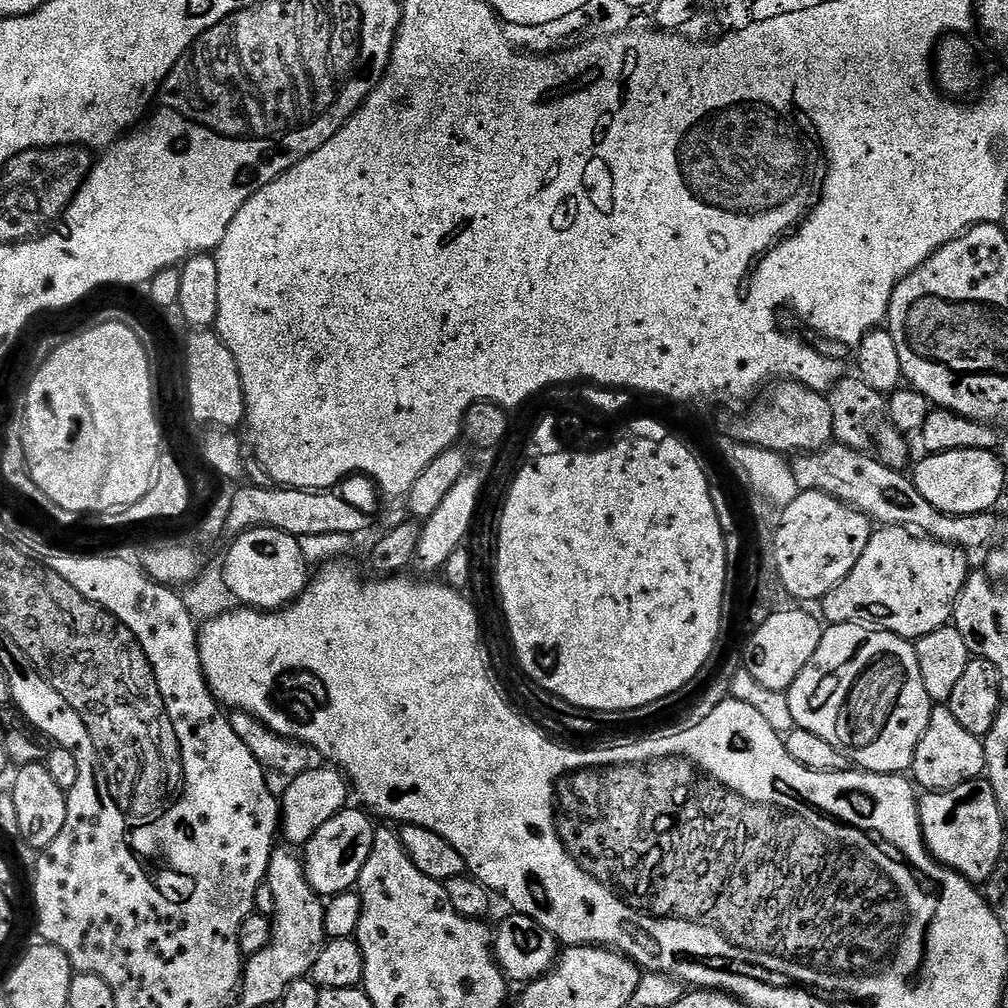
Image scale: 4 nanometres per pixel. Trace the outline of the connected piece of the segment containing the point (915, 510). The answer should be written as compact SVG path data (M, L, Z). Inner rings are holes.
M833 442L819 448L817 452L797 455L791 465L792 479L798 482L800 491L828 492L851 508L864 512L869 520L880 526L915 530L925 537L965 550L987 549L992 544L991 540L1000 532L1000 520L995 511L969 516L947 516L930 506L922 494L918 494L915 484L903 471L887 468L880 459L867 451L858 452L850 446Z

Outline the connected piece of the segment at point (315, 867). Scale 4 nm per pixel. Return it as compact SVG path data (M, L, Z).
M349 806L334 818L330 818L330 822L326 822L326 826L318 829L308 839L307 844L303 845L304 873L312 889L322 898L353 891L359 885L366 858L370 858L377 825L367 811L355 807Z

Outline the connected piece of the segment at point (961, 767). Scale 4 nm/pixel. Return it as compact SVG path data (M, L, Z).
M947 706L933 707L930 714L930 726L926 726L926 734L918 742L918 750L914 754L914 762L910 776L921 789L930 792L945 792L954 786L962 786L971 780L979 780L984 771L983 739L970 730L966 730L950 714Z

